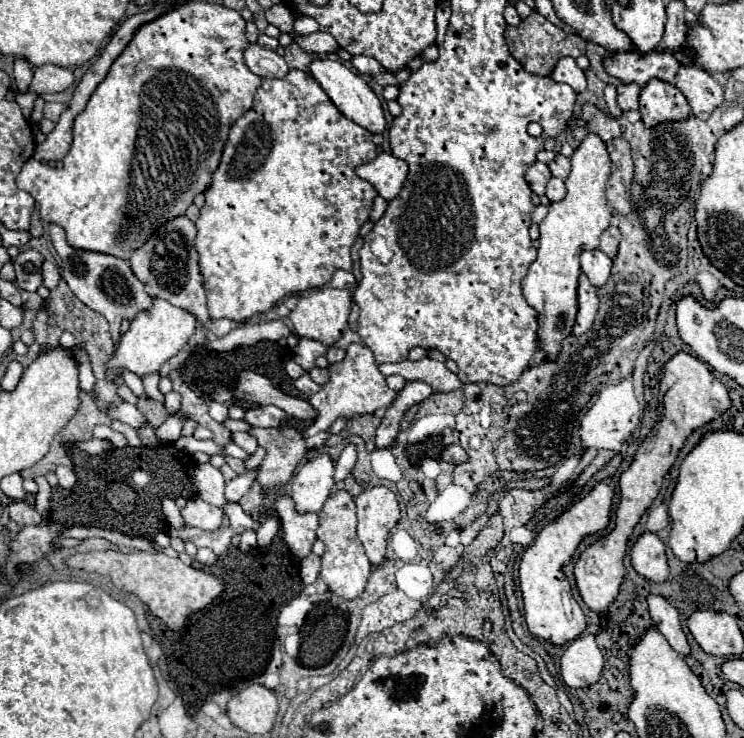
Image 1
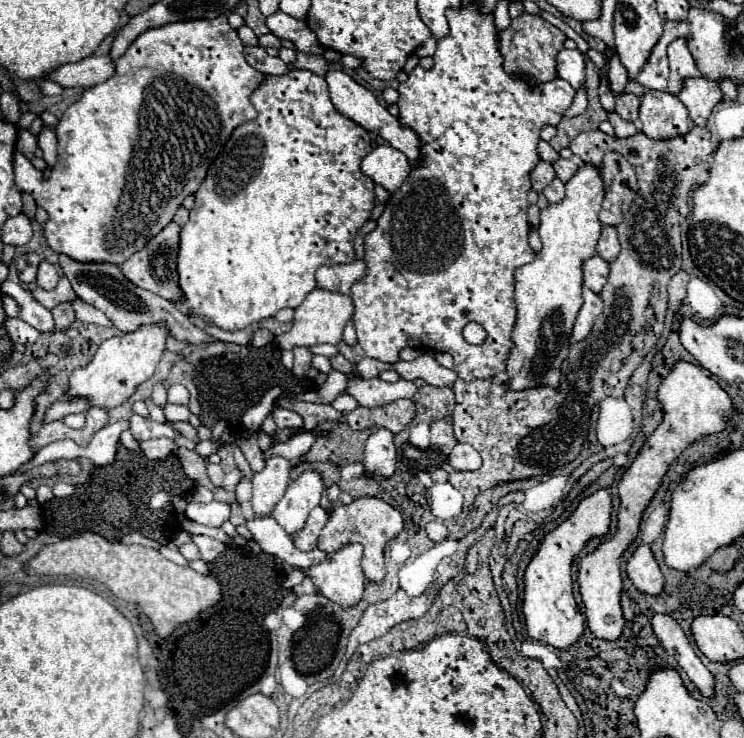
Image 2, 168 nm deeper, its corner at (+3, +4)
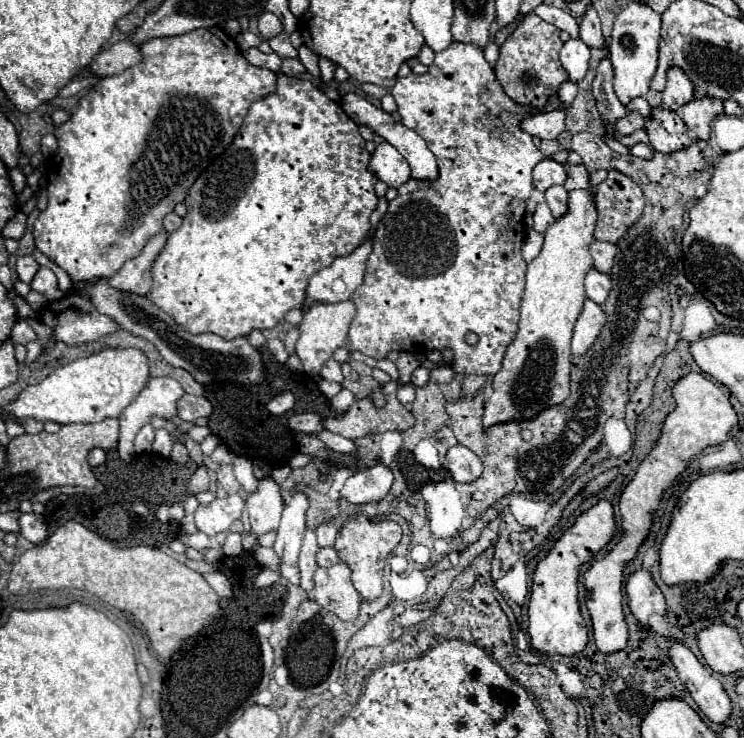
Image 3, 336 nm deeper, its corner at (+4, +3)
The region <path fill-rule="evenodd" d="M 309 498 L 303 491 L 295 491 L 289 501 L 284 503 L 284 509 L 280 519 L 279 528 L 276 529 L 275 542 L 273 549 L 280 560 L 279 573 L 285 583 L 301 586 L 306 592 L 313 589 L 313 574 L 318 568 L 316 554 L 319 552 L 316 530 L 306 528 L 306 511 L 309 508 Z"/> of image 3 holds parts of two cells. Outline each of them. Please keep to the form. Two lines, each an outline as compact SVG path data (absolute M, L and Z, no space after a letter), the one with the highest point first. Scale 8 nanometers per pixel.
M295 491L289 501L284 503L279 528L276 529L273 549L280 560L279 573L285 583L300 586L298 555L306 531L306 511L309 498L303 491Z
M306 528L298 555L298 569L300 569L300 586L308 593L311 592L314 586L312 577L318 568L316 554L319 549L316 530Z

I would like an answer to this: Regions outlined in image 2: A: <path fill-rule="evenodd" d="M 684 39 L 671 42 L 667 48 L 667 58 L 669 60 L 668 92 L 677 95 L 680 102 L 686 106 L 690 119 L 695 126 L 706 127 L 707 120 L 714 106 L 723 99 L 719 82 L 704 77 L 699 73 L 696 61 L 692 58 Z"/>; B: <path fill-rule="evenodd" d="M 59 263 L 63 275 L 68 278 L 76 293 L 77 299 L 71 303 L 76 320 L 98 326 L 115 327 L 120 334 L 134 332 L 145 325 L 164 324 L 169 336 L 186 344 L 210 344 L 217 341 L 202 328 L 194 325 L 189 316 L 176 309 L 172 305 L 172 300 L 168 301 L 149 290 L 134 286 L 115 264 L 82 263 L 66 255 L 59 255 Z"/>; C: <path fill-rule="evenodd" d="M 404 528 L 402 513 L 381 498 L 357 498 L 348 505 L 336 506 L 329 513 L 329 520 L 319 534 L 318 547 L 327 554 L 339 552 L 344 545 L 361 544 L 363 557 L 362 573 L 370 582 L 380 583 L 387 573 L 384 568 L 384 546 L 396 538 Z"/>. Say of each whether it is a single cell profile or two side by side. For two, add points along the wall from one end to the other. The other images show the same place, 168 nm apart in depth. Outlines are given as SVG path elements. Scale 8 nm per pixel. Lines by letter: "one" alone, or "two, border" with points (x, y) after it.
A: two, border (699, 74), (685, 78), (677, 94)
B: two, border (77, 298), (94, 305), (111, 321), (113, 326)
C: one

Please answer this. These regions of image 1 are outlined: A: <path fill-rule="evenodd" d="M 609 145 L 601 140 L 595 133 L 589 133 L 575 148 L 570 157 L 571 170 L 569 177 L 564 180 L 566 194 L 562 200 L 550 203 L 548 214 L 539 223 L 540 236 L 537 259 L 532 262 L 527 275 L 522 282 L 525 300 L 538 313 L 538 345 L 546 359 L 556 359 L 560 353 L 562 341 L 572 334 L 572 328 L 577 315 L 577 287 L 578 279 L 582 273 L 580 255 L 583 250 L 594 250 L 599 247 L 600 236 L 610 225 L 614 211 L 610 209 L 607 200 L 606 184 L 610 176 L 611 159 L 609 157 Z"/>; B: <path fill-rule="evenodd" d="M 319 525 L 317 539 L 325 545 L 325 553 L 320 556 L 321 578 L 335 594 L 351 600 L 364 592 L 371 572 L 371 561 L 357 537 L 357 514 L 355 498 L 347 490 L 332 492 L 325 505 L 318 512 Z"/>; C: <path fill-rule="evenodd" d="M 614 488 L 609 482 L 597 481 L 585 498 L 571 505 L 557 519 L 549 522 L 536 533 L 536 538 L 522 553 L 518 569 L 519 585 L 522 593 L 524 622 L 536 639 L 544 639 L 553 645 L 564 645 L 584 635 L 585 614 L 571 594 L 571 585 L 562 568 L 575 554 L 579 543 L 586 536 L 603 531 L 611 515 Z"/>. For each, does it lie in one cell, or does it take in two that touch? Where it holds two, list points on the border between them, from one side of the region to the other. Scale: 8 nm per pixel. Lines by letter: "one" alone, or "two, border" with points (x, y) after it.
A: one
B: one
C: one

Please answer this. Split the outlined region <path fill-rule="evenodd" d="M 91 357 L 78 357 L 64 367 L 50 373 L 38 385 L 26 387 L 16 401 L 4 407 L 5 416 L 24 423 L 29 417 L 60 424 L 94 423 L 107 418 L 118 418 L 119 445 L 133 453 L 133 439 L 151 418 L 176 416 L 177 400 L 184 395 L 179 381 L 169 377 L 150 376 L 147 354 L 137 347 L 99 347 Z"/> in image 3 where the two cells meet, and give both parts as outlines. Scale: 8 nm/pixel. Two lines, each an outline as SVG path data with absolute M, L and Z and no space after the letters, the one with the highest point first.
M99 347L91 357L78 357L64 367L50 373L38 385L26 387L16 401L4 407L5 416L12 416L24 423L29 417L39 421L60 424L94 423L107 418L119 418L150 378L147 354L137 347Z
M150 376L137 399L119 415L119 445L129 447L129 453L133 453L133 439L139 429L150 424L154 416L166 419L176 416L177 400L182 395L183 387L176 379Z

